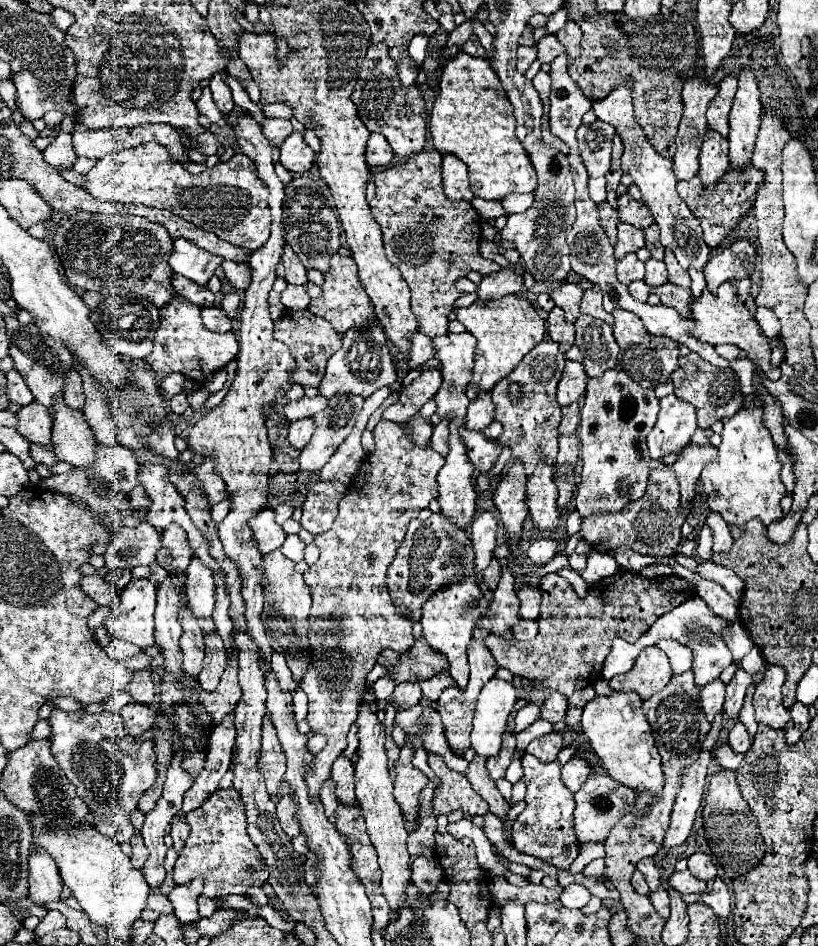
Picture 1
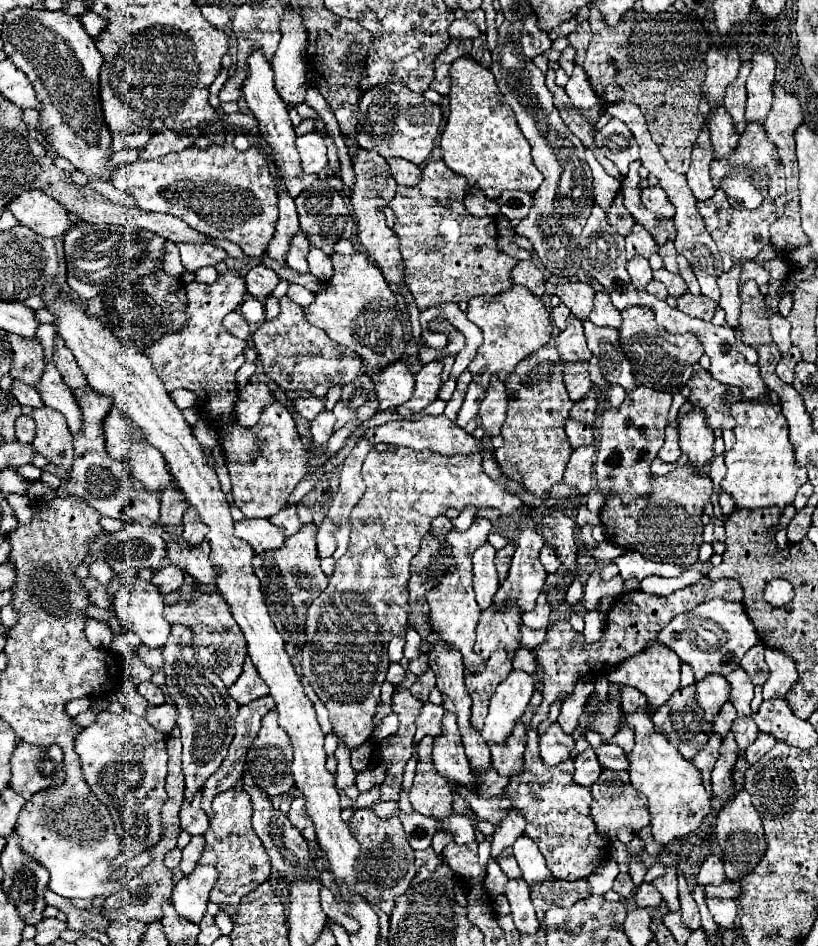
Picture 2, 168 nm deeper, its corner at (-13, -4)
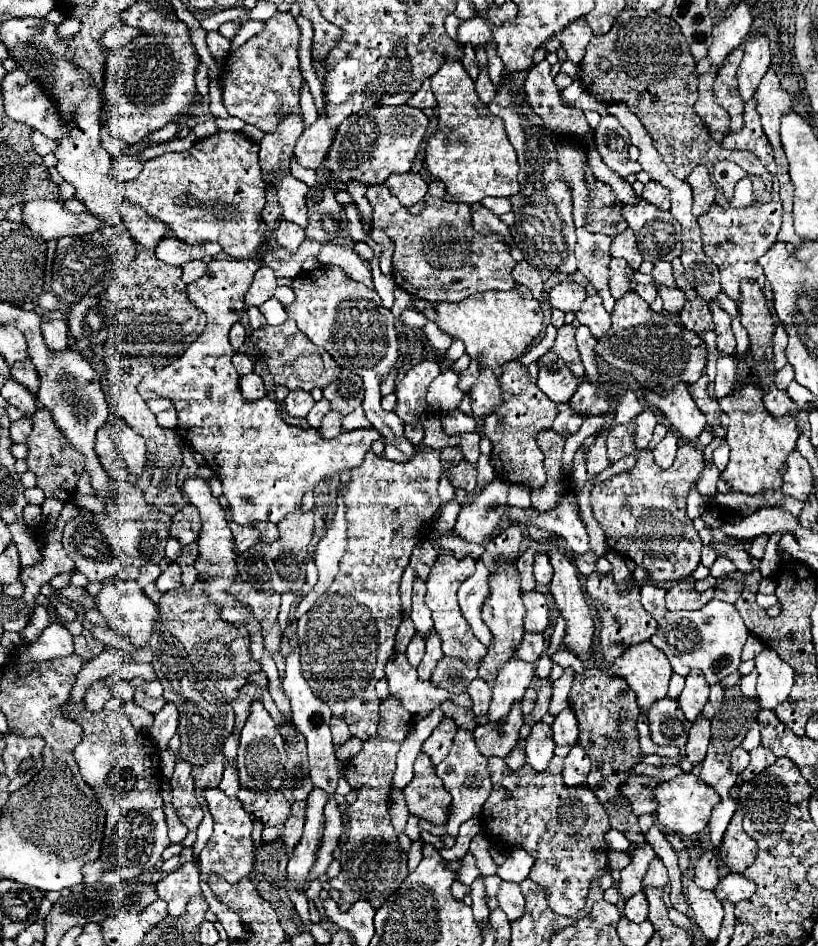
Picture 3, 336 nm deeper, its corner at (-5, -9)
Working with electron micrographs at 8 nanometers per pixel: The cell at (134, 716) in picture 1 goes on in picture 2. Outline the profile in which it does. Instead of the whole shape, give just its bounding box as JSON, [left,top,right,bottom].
[147,704,177,734]

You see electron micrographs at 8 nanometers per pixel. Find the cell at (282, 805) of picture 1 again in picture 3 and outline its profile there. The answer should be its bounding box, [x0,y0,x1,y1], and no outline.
[283,801,305,849]

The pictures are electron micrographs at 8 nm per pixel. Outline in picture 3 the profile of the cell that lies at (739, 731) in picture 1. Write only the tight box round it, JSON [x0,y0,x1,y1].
[741,745,777,781]

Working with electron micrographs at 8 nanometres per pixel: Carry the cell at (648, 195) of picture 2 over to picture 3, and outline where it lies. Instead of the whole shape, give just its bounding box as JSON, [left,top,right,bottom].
[641,181,669,211]

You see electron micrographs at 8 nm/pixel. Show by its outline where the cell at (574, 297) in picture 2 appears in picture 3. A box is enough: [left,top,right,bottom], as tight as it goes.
[549,281,587,313]

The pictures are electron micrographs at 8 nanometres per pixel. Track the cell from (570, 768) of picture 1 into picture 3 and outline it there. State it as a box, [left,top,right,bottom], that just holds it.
[563,745,591,787]

